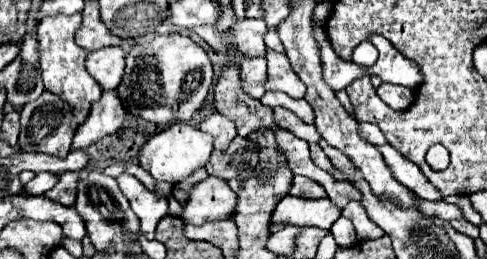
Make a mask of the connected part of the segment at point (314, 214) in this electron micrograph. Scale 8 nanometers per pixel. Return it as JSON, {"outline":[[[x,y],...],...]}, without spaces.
{"outline":[[[286,194],[282,202],[278,202],[276,210],[272,212],[272,222],[286,222],[286,224],[315,226],[330,230],[332,224],[340,218],[340,208],[334,206],[328,198],[308,200]]]}

